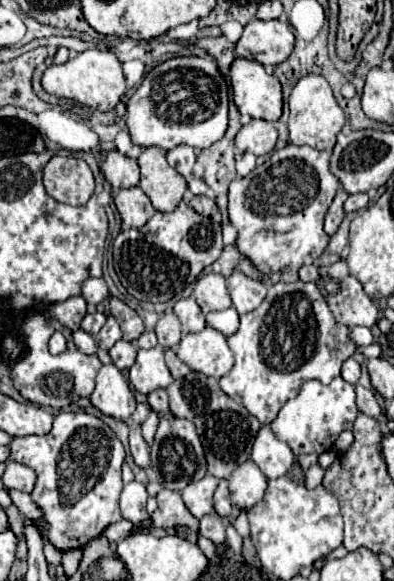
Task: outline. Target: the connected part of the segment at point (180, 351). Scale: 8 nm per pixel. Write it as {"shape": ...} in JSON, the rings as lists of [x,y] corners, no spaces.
{"shape":[[[205,327],[199,333],[183,335],[175,353],[193,371],[205,373],[215,379],[223,377],[235,361],[231,349],[227,347],[225,335],[213,327]]]}

